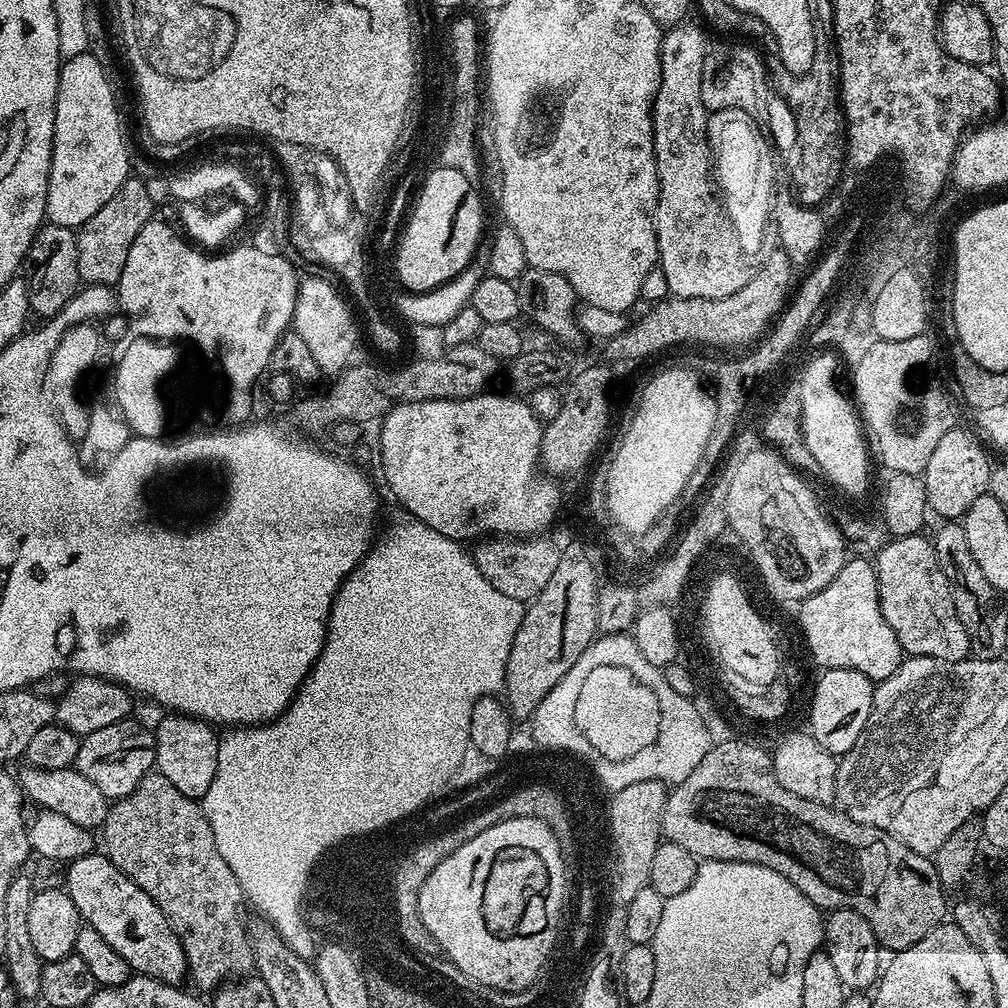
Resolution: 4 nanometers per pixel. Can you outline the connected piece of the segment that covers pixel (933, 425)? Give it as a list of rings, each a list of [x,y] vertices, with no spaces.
[[[915,336],[902,342],[877,339],[854,364],[851,395],[866,425],[871,455],[875,459],[877,456],[892,474],[905,472],[915,476],[923,473],[942,434],[954,427],[952,408],[939,382],[928,377],[932,372],[930,336]]]

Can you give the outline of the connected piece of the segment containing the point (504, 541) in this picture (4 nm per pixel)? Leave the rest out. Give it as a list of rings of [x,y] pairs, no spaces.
[[[542,536],[533,538],[493,537],[479,541],[472,552],[472,557],[484,577],[495,589],[501,590],[508,598],[520,603],[532,601],[550,582],[558,566],[560,548]]]

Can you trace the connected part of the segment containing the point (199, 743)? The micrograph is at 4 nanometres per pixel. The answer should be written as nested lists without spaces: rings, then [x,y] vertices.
[[[179,714],[165,716],[168,717],[154,728],[156,768],[163,776],[170,778],[170,783],[182,790],[186,798],[199,801],[206,790],[210,790],[210,782],[214,782],[214,770],[218,770],[220,736],[209,721]]]

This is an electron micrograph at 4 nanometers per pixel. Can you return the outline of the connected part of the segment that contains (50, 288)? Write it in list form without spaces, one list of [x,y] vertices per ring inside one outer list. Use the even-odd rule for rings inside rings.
[[[45,223],[39,230],[36,231],[36,236],[30,242],[30,250],[26,257],[26,272],[28,268],[28,273],[26,273],[26,279],[28,281],[28,293],[30,294],[30,306],[32,307],[32,312],[35,315],[40,315],[40,318],[47,318],[50,316],[56,316],[64,307],[66,302],[70,302],[70,298],[74,298],[78,289],[81,287],[82,281],[80,275],[78,274],[78,246],[76,245],[76,232],[73,229],[67,228],[66,226],[58,226],[57,224]]]

